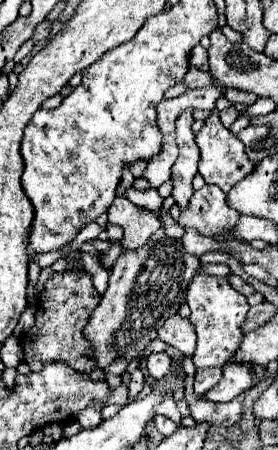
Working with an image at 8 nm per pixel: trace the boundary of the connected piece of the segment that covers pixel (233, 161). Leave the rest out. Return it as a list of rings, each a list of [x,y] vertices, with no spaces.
[[[213,110],[213,114],[205,120],[205,126],[201,128],[201,132],[195,136],[195,142],[199,146],[199,174],[203,176],[203,180],[207,184],[215,184],[219,188],[223,188],[223,192],[229,192],[239,180],[243,180],[245,176],[249,176],[253,172],[253,168],[257,166],[255,162],[251,162],[245,156],[245,144],[221,124],[219,120],[219,112]]]

